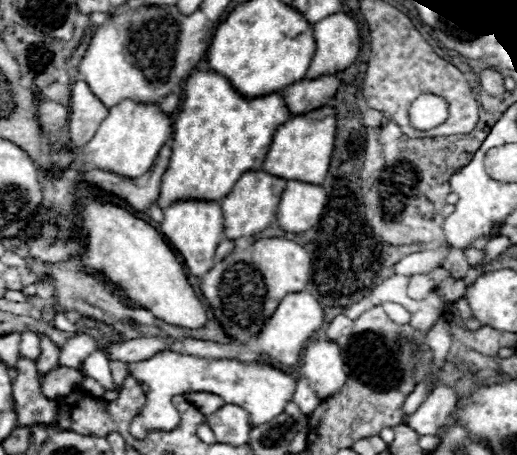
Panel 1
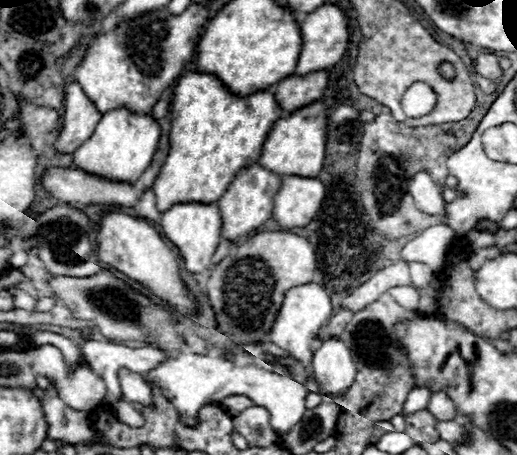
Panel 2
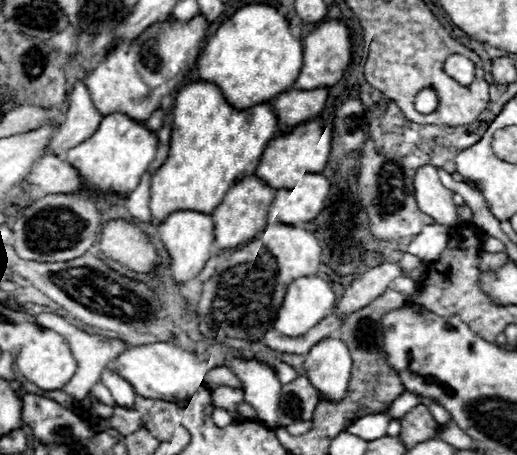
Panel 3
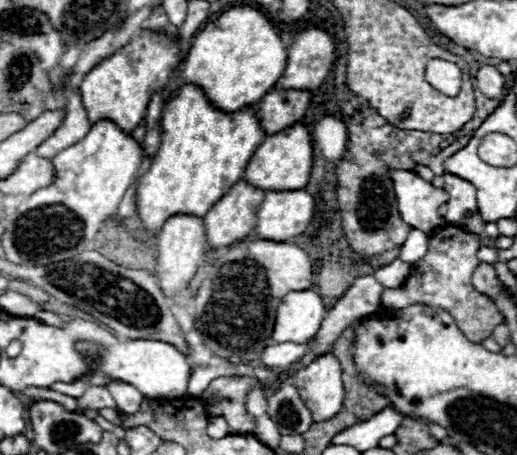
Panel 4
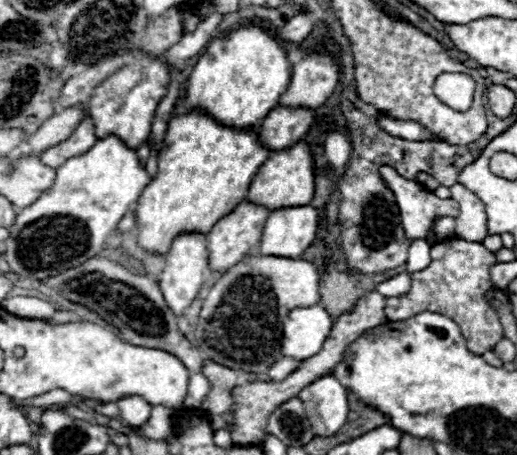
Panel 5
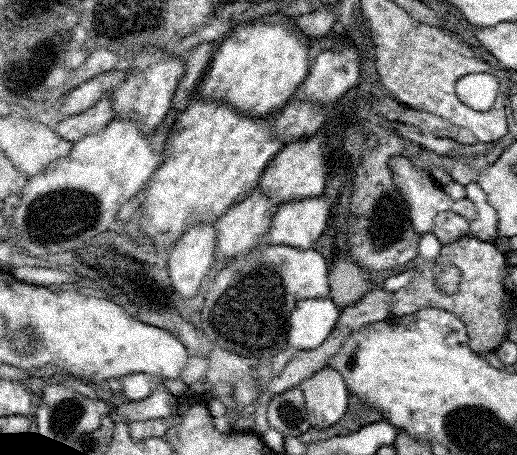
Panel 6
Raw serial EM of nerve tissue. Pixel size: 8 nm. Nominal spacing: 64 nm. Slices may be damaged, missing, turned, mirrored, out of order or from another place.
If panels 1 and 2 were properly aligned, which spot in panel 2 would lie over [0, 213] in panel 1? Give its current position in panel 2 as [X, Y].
[18, 225]

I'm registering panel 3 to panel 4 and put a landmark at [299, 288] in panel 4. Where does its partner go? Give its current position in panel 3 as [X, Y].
[310, 278]

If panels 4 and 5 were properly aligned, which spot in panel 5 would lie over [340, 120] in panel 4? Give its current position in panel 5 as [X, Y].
[349, 132]

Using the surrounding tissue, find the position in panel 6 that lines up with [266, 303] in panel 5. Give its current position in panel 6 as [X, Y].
[273, 289]

